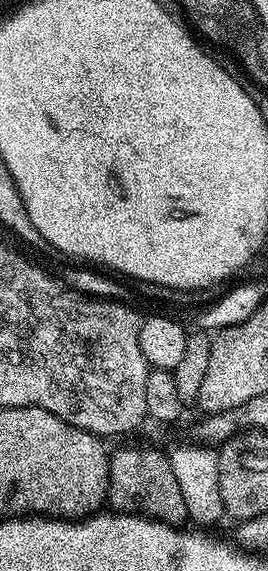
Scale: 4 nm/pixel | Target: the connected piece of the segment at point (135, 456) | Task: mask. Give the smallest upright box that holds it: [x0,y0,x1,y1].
[106,449,189,526]

